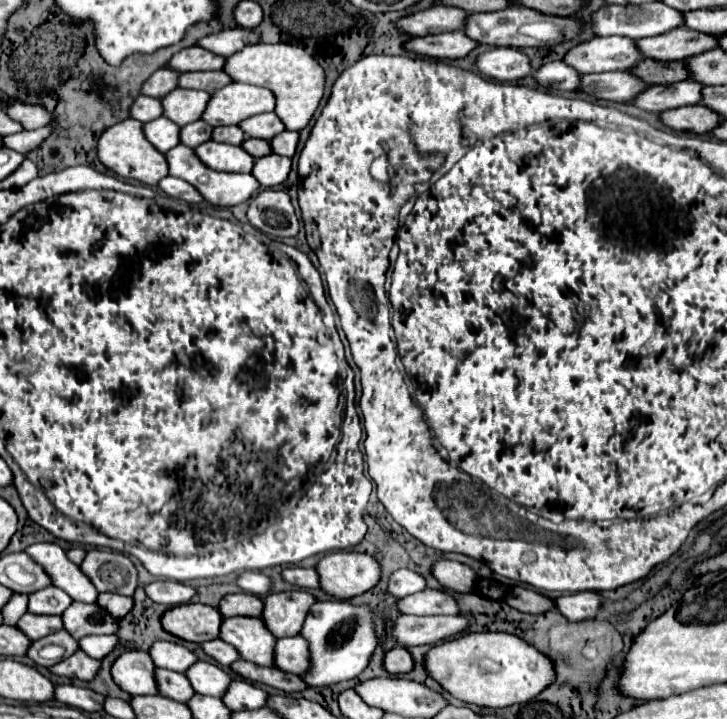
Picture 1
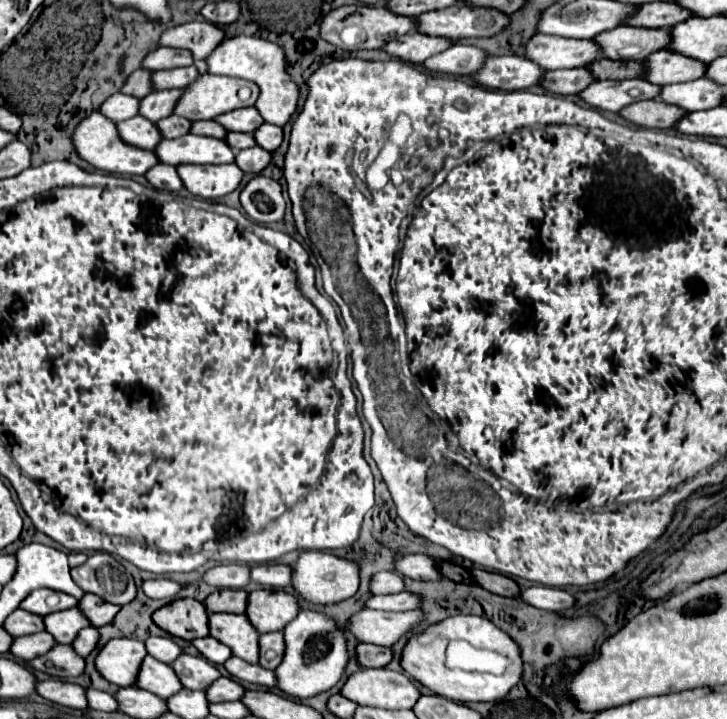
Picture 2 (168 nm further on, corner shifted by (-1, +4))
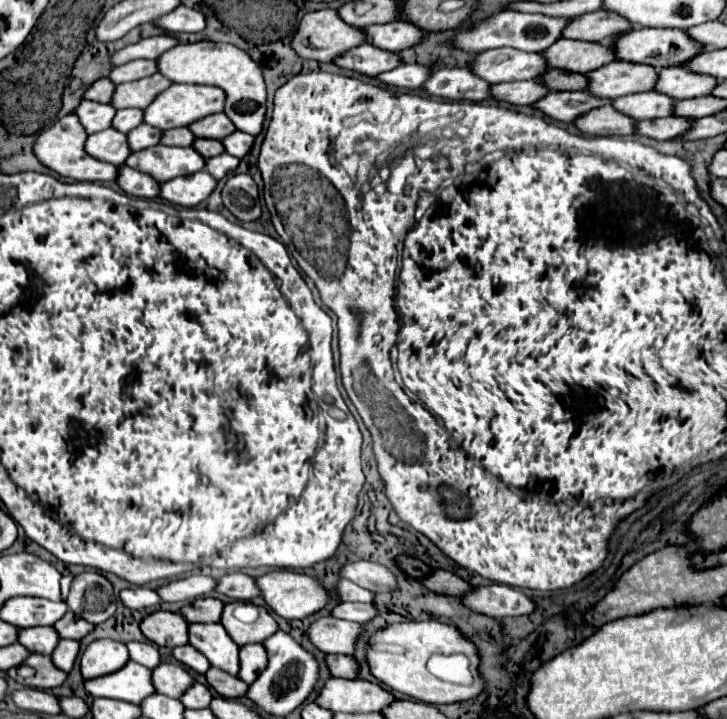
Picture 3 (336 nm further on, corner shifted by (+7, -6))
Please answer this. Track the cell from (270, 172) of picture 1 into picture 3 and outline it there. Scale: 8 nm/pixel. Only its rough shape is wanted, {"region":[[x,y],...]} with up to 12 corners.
{"region":[[230,154],[208,158],[204,170],[216,180],[234,172],[238,158]]}

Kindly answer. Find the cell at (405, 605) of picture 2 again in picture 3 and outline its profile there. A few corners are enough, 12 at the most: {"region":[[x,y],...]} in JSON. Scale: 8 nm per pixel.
{"region":[[340,602],[330,616],[368,622],[376,616],[374,604]]}

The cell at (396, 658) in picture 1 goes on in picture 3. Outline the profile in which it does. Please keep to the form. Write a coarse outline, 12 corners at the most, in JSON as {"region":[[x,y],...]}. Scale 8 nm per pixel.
{"region":[[326,654],[330,676],[356,678],[352,656]]}

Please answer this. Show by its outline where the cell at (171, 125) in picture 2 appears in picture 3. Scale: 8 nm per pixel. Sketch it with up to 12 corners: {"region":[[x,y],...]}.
{"region":[[148,124],[126,134],[130,150],[144,150],[160,142],[162,130]]}

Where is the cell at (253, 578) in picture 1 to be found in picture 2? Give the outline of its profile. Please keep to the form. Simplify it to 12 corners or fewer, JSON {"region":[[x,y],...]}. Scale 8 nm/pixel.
{"region":[[222,564],[204,574],[216,588],[246,588],[250,566]]}

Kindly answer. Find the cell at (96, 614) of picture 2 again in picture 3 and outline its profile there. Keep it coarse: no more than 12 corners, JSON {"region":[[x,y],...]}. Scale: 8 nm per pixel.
{"region":[[70,610],[54,624],[60,638],[80,640],[94,626]]}

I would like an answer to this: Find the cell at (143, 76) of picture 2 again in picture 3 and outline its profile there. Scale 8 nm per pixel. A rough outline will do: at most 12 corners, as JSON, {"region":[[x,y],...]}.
{"region":[[98,78],[84,90],[84,98],[110,102],[116,86],[110,78]]}

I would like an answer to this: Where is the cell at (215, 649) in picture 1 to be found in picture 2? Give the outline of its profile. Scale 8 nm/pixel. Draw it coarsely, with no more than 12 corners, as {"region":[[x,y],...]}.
{"region":[[212,636],[196,638],[198,652],[214,662],[224,664],[232,650]]}

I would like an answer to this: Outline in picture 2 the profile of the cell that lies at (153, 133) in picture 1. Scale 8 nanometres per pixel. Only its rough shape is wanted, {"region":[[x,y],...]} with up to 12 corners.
{"region":[[144,116],[118,122],[126,144],[154,150],[162,140],[156,124]]}

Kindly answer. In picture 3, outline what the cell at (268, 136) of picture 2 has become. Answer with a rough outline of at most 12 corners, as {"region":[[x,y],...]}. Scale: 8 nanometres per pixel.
{"region":[[244,132],[228,134],[222,146],[228,154],[244,158],[254,136]]}

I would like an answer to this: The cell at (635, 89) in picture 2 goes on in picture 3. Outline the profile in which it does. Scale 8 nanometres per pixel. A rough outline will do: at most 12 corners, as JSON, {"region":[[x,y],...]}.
{"region":[[548,92],[532,106],[556,122],[612,102],[586,92]]}

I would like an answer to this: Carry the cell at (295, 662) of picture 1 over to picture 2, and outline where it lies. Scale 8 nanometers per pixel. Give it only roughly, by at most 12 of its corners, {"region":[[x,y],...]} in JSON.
{"region":[[284,634],[260,636],[260,666],[276,670],[284,658]]}

